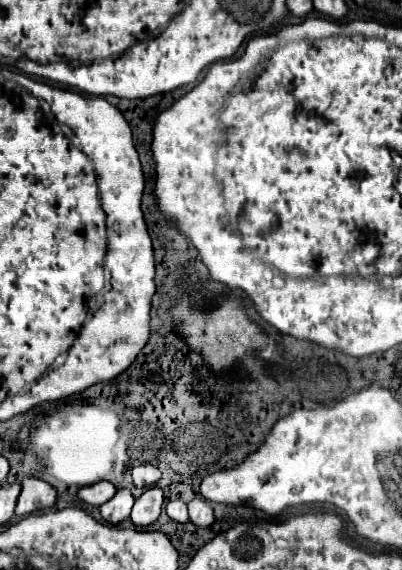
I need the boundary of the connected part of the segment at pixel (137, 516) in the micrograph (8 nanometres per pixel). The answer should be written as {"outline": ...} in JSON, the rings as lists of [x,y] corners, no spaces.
{"outline":[[[158,487],[146,489],[136,499],[136,503],[132,507],[132,513],[130,513],[130,519],[134,521],[136,527],[148,527],[158,519],[160,511],[162,511],[162,503],[164,503],[162,489],[158,489]]]}

